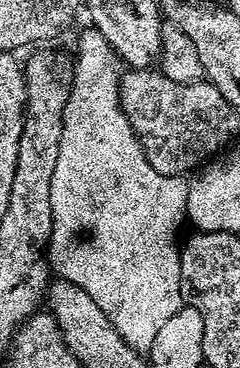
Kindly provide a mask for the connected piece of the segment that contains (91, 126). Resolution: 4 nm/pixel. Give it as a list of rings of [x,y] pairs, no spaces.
[[[93,25],[87,26],[87,31],[78,39],[78,60],[74,63],[74,87],[69,88],[62,114],[62,136],[60,137],[60,157],[56,157],[56,173],[52,173],[52,233],[50,234],[50,245],[48,248],[48,262],[55,276],[67,279],[70,283],[80,285],[100,309],[104,309],[104,317],[112,321],[116,333],[128,341],[128,345],[139,349],[149,348],[156,337],[157,330],[167,323],[184,304],[180,293],[180,235],[178,230],[182,223],[187,222],[186,202],[188,201],[189,182],[180,175],[165,175],[156,173],[152,165],[148,165],[148,157],[128,121],[128,117],[123,113],[120,106],[122,102],[122,92],[120,90],[120,60],[118,54],[104,41],[104,33],[100,33]]]

